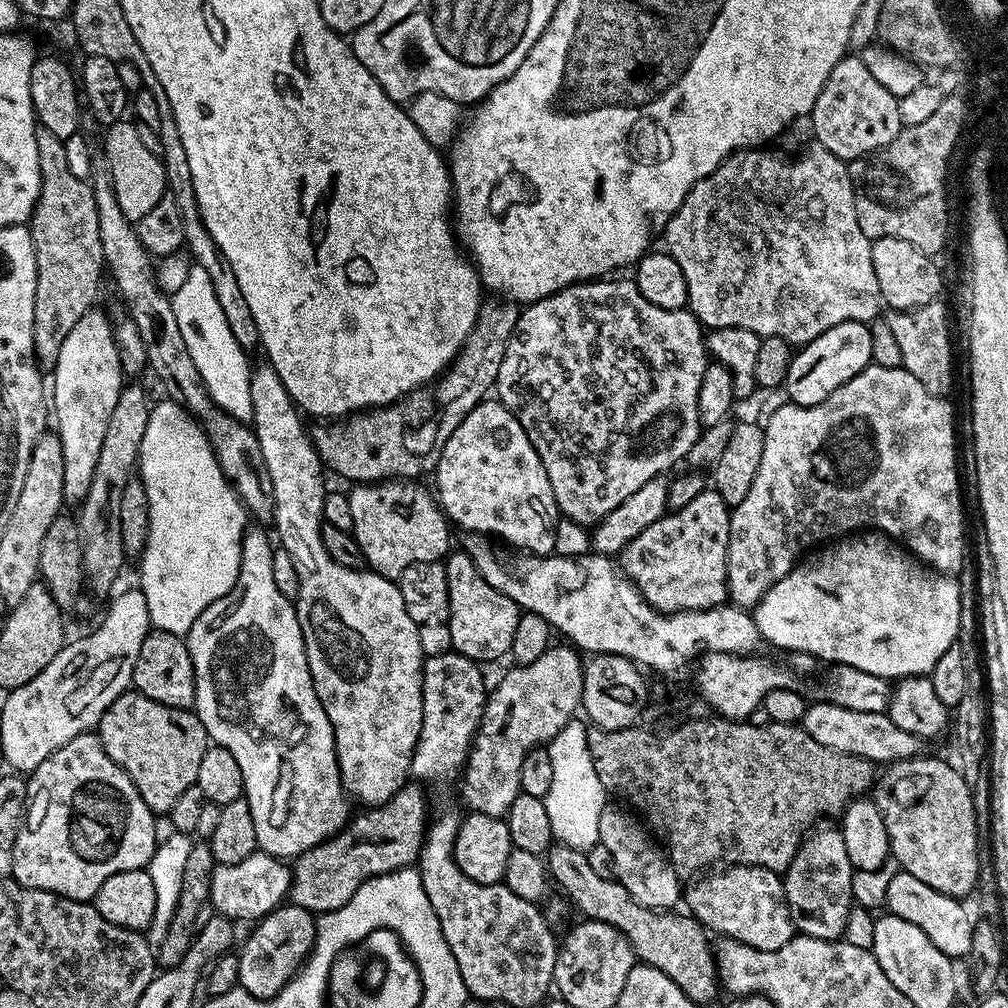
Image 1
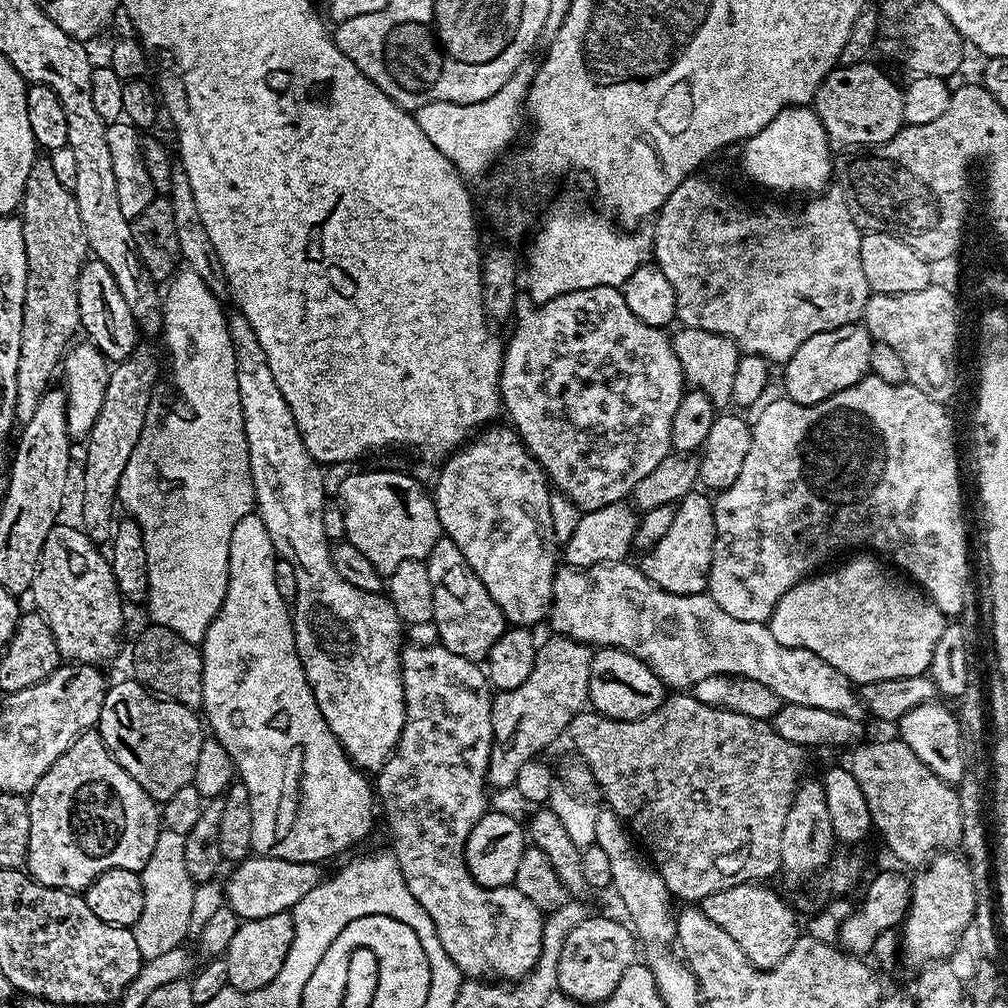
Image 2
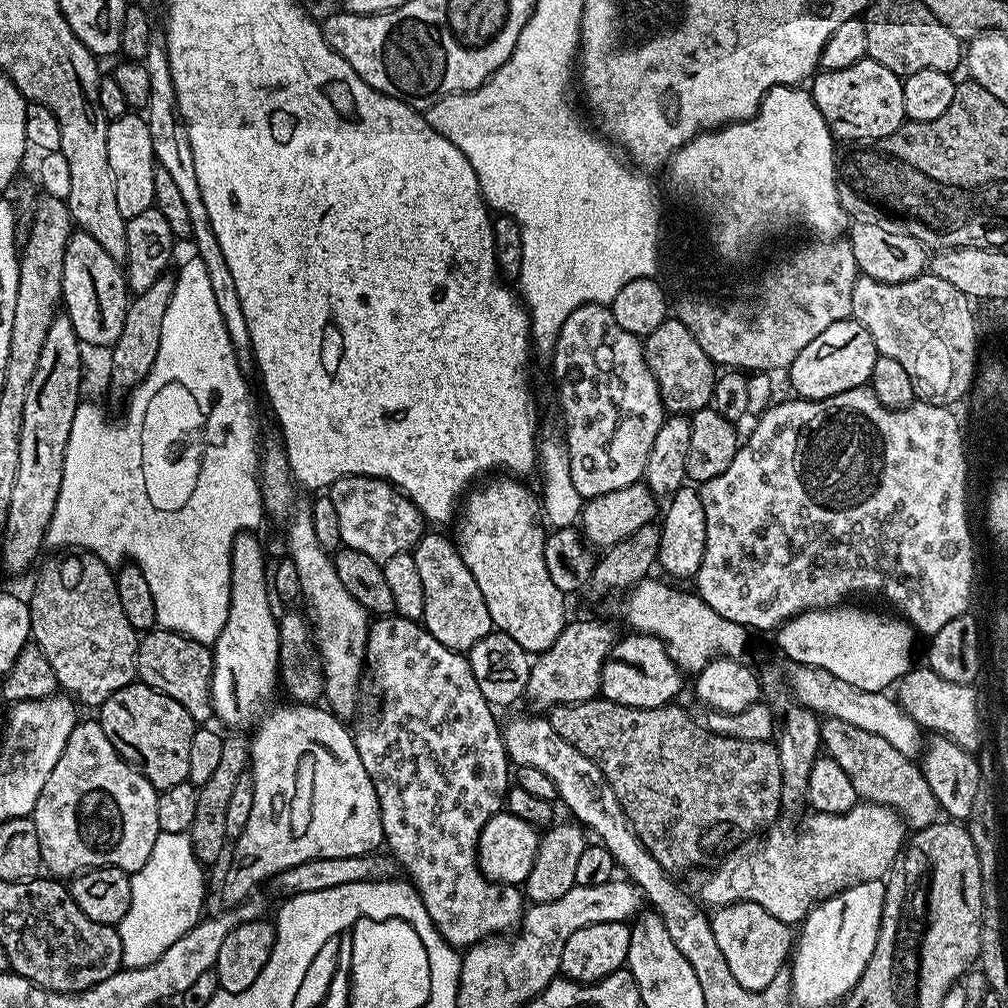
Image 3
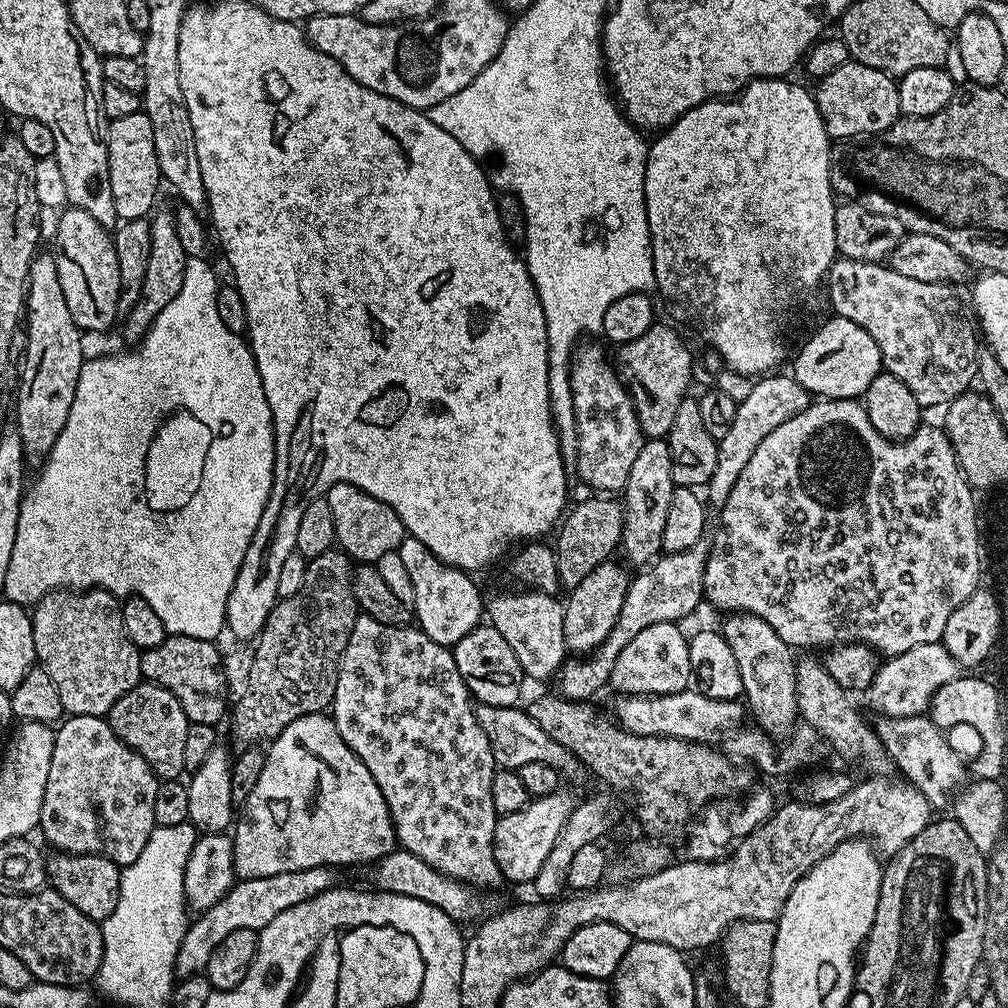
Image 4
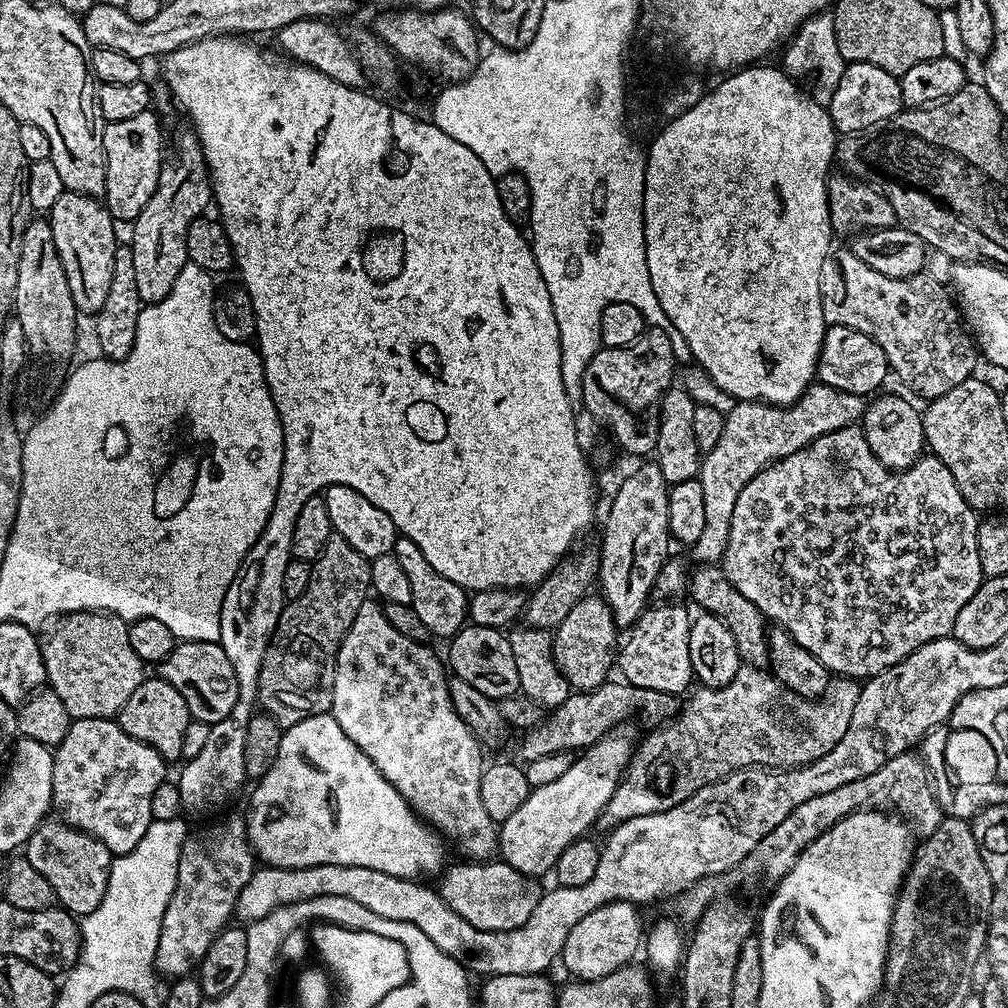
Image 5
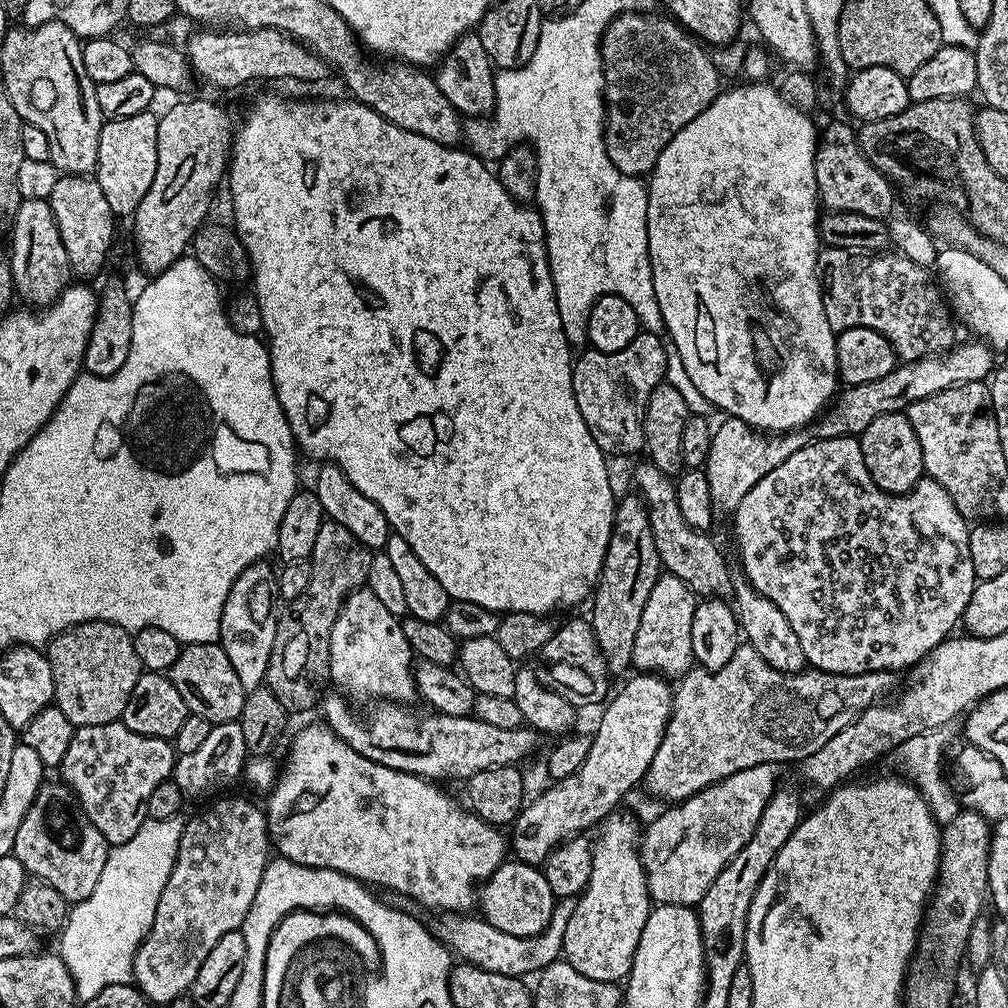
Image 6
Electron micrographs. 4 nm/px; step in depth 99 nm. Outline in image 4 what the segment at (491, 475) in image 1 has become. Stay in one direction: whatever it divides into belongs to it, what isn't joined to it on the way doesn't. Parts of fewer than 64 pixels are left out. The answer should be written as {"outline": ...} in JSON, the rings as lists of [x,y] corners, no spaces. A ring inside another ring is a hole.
{"outline":[[[535,590],[508,592],[505,596],[496,596],[487,605],[486,612],[490,624],[495,627],[507,645],[514,650],[525,677],[531,680],[548,680],[557,675],[564,667],[566,647],[563,634],[563,616],[565,605],[555,595]]]}

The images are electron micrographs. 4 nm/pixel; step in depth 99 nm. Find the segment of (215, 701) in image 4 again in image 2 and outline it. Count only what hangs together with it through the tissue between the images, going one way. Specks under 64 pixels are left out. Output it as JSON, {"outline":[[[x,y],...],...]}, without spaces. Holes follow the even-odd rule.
{"outline":[[[149,623],[147,627],[132,648],[131,675],[143,688],[161,698],[173,700],[193,710],[203,709],[202,658],[199,647],[161,624]]]}

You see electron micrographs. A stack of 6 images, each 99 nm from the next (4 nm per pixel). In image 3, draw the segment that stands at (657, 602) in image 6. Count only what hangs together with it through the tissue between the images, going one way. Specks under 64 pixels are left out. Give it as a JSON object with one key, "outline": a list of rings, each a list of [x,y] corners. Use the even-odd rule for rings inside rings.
{"outline":[[[628,634],[625,640],[624,637],[617,639],[608,661],[602,666],[599,695],[605,700],[631,708],[663,708],[677,699],[676,695],[680,692],[680,676],[682,677],[681,669],[676,667],[662,641],[653,636]]]}

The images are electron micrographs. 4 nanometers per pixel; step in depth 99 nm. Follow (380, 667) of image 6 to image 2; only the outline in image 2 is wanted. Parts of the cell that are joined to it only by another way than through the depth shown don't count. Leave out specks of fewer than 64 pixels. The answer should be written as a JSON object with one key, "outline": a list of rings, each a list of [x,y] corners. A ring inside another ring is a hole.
{"outline":[[[435,646],[436,648],[408,648],[405,647],[400,654],[400,669],[402,670],[402,682],[404,683],[404,697],[406,698],[406,718],[402,726],[402,734],[398,738],[395,750],[388,756],[388,760],[380,767],[380,771],[374,776],[374,792],[380,800],[384,803],[384,816],[388,819],[388,828],[392,831],[392,848],[398,866],[402,870],[402,878],[406,882],[406,886],[410,890],[410,894],[414,894],[414,898],[418,902],[418,906],[422,906],[422,910],[426,910],[426,914],[430,918],[430,922],[434,922],[436,933],[438,934],[438,942],[442,942],[442,950],[446,950],[446,954],[454,962],[454,966],[467,979],[483,980],[485,982],[515,982],[521,980],[523,976],[529,976],[534,970],[534,966],[538,962],[538,958],[542,954],[542,938],[544,937],[544,922],[546,919],[545,913],[538,910],[538,906],[534,906],[534,902],[530,902],[530,898],[526,898],[526,894],[522,894],[515,888],[509,886],[506,888],[487,888],[478,882],[474,882],[474,878],[470,874],[470,870],[464,861],[464,847],[466,846],[466,838],[470,838],[470,830],[474,830],[474,826],[478,826],[478,818],[482,818],[485,812],[489,811],[490,804],[488,804],[488,792],[490,793],[490,785],[488,782],[488,763],[490,762],[490,750],[492,749],[492,702],[494,699],[493,689],[490,687],[489,679],[486,675],[485,669],[481,667],[475,660],[467,660],[458,654],[450,654],[450,650],[446,650],[443,646]]]}

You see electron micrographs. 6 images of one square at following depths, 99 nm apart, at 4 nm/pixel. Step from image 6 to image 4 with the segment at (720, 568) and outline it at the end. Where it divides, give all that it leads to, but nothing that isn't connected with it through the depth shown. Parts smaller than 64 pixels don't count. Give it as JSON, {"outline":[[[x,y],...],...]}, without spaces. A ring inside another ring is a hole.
{"outline":[[[733,612],[723,617],[724,641],[730,646],[734,658],[738,662],[738,674],[742,674],[744,687],[743,699],[747,709],[756,718],[757,727],[773,738],[784,738],[797,727],[796,711],[796,661],[791,644],[782,642],[770,626],[762,618],[749,612]]]}

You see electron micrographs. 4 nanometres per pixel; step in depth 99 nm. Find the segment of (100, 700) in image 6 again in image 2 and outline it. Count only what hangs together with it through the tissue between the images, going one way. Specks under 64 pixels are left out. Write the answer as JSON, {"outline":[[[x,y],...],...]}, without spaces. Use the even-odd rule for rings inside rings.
{"outline":[[[57,522],[46,534],[34,570],[30,597],[35,611],[50,626],[61,657],[73,664],[104,666],[120,652],[120,635],[124,632],[124,607],[109,557],[99,552],[97,541],[91,540],[75,523]]]}

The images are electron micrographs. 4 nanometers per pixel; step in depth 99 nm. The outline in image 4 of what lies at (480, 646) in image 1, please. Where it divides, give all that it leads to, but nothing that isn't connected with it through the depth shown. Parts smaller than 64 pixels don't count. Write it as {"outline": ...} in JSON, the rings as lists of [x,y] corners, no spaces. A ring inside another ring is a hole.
{"outline":[[[405,535],[398,549],[406,571],[410,573],[410,582],[414,582],[414,620],[420,631],[434,642],[453,646],[482,624],[486,612],[485,601],[480,601],[480,588],[473,577],[460,568],[444,564],[418,538]]]}

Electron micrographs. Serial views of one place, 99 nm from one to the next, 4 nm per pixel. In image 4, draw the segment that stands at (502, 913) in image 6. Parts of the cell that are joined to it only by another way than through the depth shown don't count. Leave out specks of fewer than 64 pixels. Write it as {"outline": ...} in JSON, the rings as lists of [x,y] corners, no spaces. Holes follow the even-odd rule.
{"outline":[[[397,847],[396,851],[375,861],[370,871],[372,871],[372,880],[376,883],[375,887],[379,891],[418,898],[430,906],[442,909],[451,920],[463,922],[463,920],[477,919],[476,921],[479,921],[485,915],[484,900],[480,897],[483,895],[477,889],[470,884],[465,884],[463,880],[455,880],[434,870],[434,866],[430,866],[428,862],[422,862],[418,854],[410,854],[402,847]]]}

